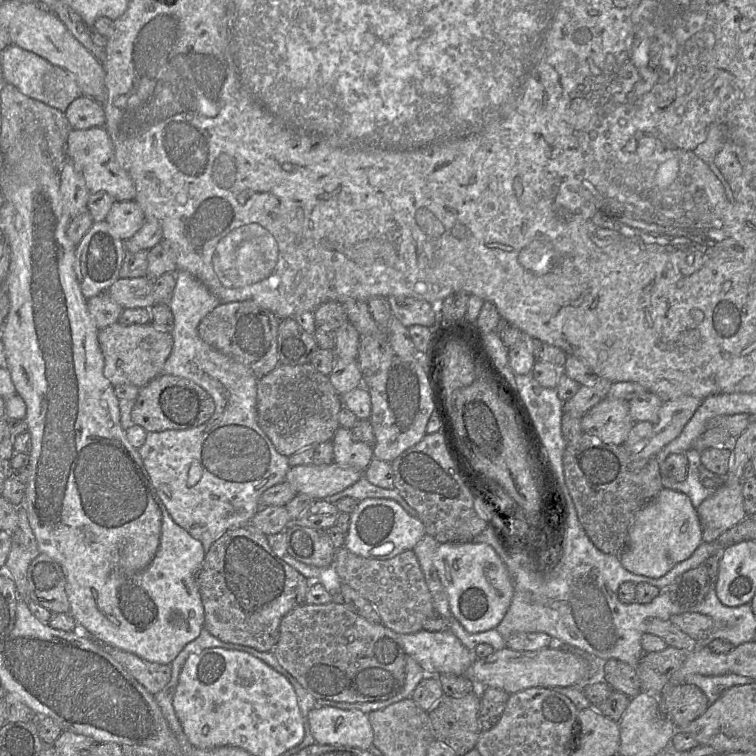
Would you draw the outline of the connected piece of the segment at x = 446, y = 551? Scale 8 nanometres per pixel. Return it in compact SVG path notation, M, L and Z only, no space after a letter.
M480 542L440 543L433 563L446 591L449 610L463 628L469 633L496 628L510 606L514 584L495 549Z

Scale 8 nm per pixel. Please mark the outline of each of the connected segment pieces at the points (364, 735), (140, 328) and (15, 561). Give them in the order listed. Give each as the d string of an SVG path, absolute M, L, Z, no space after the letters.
M330 706L313 708L308 723L315 742L320 745L342 745L368 750L373 744L369 716L359 710Z
M114 323L99 331L98 341L104 357L104 376L114 387L132 384L143 388L160 375L173 348L172 335L151 323L129 326Z
M22 505L18 507L18 517L18 525L12 532L11 549L3 572L8 573L14 580L19 598L28 600L27 571L40 551L27 511Z

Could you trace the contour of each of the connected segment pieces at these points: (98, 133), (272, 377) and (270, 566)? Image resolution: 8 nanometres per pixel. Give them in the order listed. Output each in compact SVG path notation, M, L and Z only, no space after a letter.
M103 126L89 129L72 129L66 143L67 158L83 175L91 193L104 191L116 201L134 200L136 189L131 176L119 165L114 146Z
M312 363L294 366L279 364L257 384L258 424L276 450L287 457L331 440L340 427L338 416L342 407L342 397L329 376L319 372Z
M251 525L231 528L213 542L196 574L196 582L204 607L204 629L221 641L261 652L273 651L282 618L294 608L306 604L305 597L310 586L305 576L273 552L267 536Z

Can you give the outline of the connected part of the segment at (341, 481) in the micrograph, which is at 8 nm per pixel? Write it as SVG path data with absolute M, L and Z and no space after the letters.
M332 462L327 465L290 467L285 481L297 494L306 494L313 499L324 499L353 485L363 476L364 471Z

